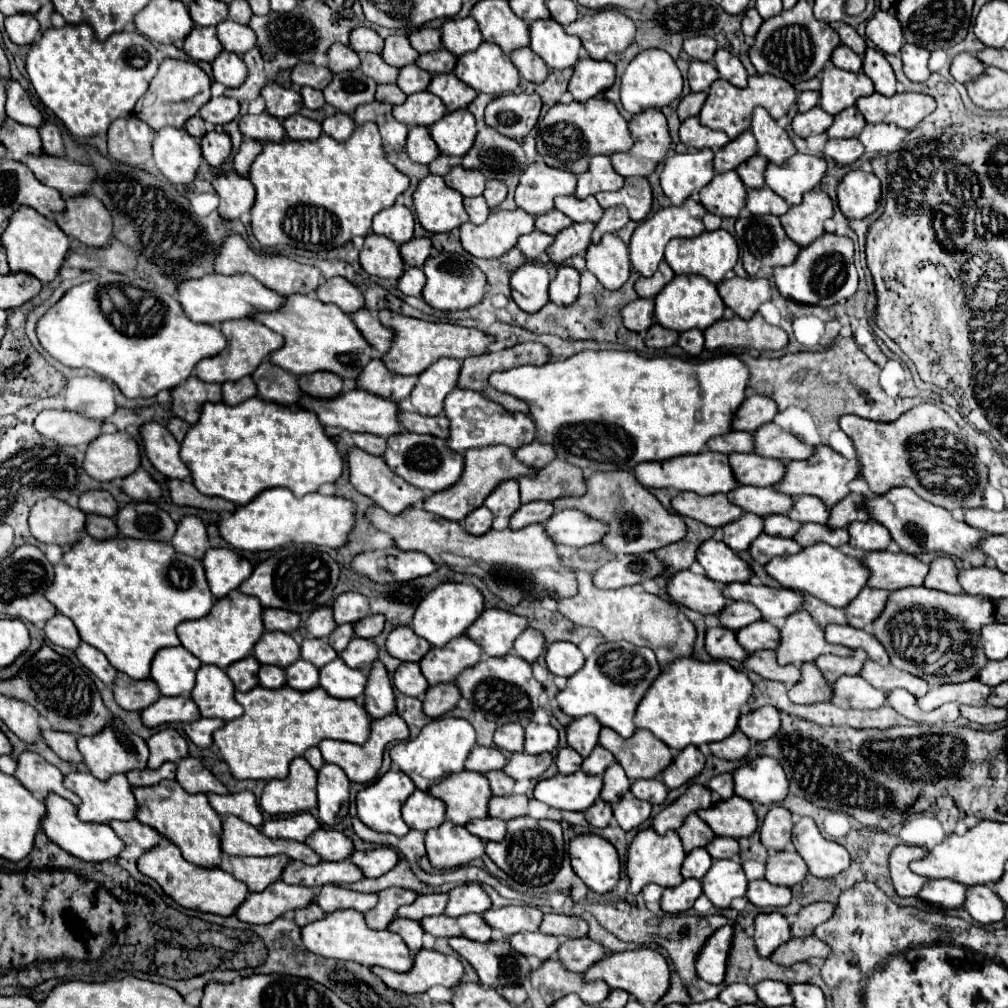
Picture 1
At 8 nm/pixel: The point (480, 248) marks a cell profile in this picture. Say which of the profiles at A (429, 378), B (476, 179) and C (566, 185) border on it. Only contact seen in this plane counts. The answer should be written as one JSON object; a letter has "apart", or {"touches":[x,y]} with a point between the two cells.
{"A":"apart","B":"apart","C":{"touches":[526,211]}}

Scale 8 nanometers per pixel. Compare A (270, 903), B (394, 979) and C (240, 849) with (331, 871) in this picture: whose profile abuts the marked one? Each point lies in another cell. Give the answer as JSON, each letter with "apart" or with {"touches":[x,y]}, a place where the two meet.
{"A":{"touches":[295,884]},"B":"apart","C":{"touches":[306,863]}}

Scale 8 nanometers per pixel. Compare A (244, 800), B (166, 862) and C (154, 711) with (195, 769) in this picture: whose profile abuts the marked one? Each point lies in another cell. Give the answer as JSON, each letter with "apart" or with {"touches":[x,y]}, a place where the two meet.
{"A":{"touches":[217,794]},"B":"apart","C":"apart"}

